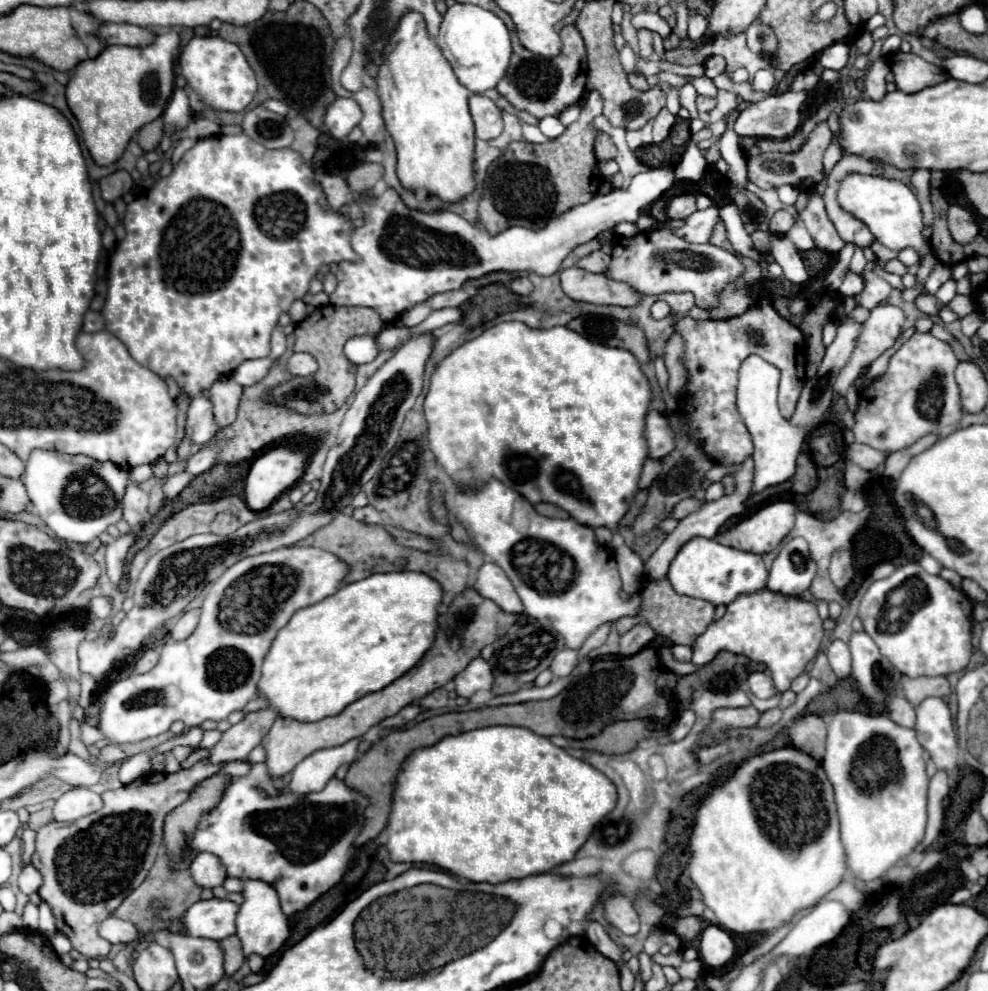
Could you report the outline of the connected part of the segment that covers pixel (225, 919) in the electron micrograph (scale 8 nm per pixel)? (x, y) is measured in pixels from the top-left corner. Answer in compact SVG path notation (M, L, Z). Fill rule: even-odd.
M226 898L198 900L184 912L182 922L188 926L190 936L220 940L236 934L236 914L240 906Z

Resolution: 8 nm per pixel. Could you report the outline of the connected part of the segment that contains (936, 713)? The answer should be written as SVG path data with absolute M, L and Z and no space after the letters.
M926 698L916 708L916 736L928 750L938 770L952 772L958 766L958 742L952 726L950 708L940 698Z

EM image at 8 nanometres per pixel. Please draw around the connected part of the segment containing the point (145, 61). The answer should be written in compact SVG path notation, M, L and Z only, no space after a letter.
M168 32L168 34L158 34L154 44L144 46L144 48L108 46L98 58L84 60L74 68L72 78L66 86L66 102L68 102L70 112L76 116L78 126L82 130L82 140L92 160L98 166L110 166L118 158L122 158L132 136L144 124L150 124L152 120L162 116L168 104L168 98L172 96L172 90L174 90L174 52L176 48L178 48L178 32Z

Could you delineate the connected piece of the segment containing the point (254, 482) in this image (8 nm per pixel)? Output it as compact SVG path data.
M276 446L272 450L268 450L266 454L262 454L260 458L254 460L254 464L250 466L250 472L246 476L246 504L250 506L250 510L264 510L268 508L282 492L286 492L288 488L292 488L304 474L308 456L312 454L310 448L300 448L300 446Z

